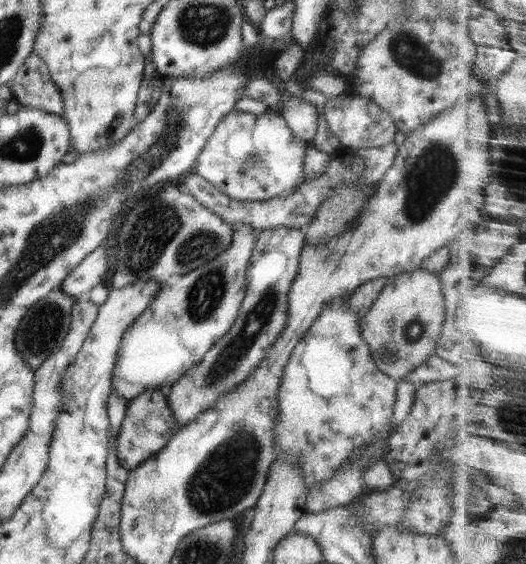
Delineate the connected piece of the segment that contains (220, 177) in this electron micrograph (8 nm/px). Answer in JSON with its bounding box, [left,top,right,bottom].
[193,104,309,201]

